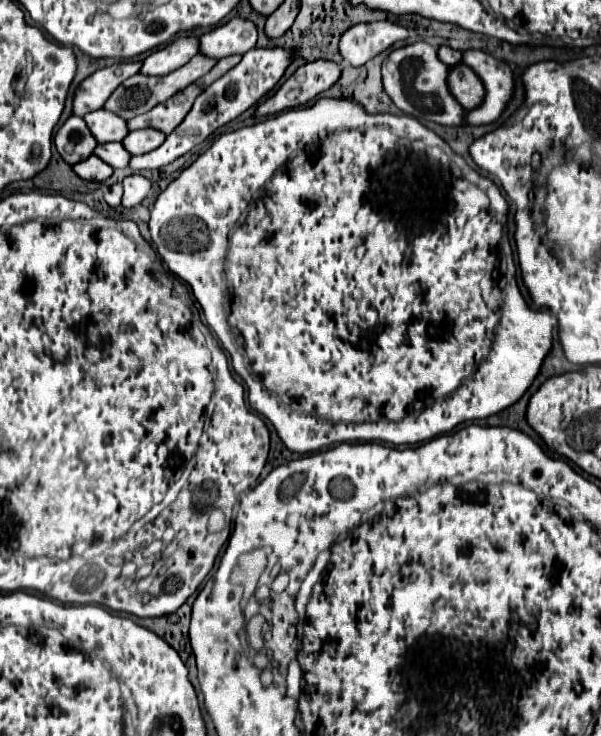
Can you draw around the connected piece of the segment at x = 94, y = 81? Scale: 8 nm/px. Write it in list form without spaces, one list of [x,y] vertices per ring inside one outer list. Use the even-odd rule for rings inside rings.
[[[122,61],[98,69],[94,75],[84,79],[74,95],[74,115],[84,117],[88,111],[100,109],[124,79],[140,71],[140,65],[142,61]]]

